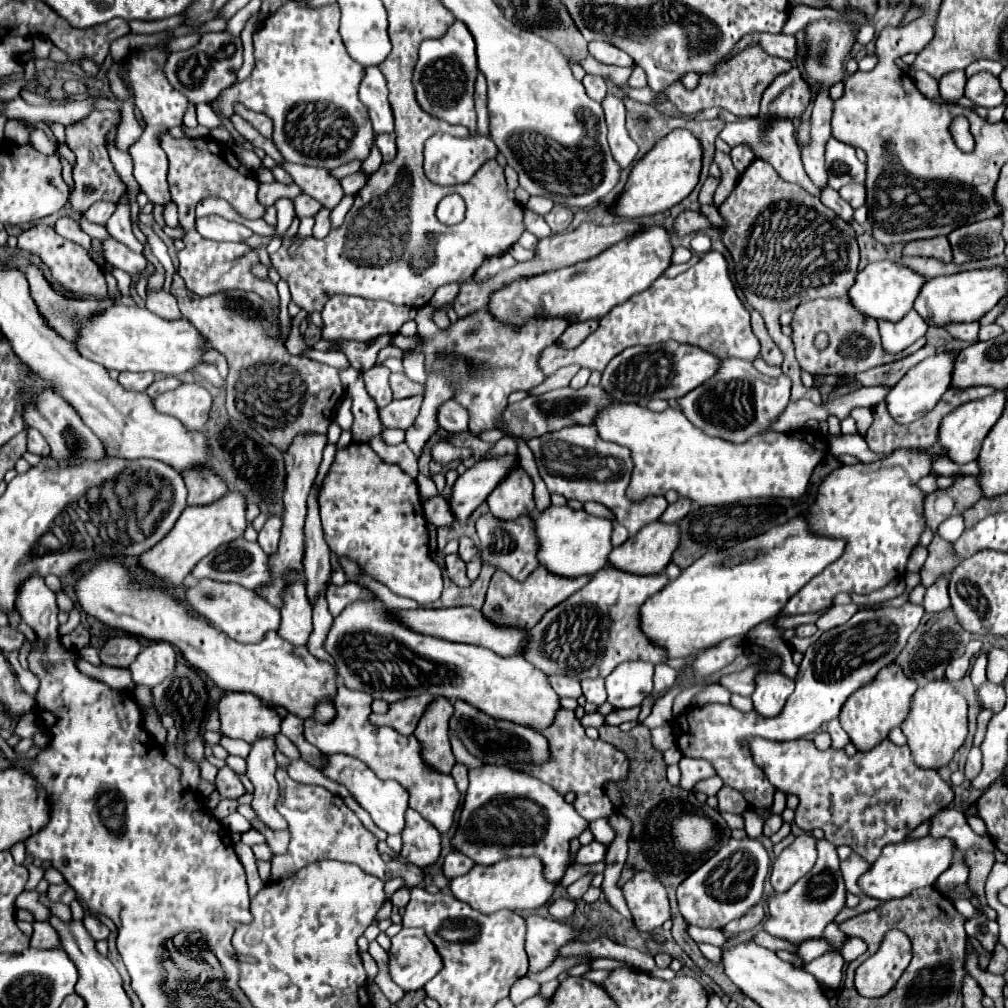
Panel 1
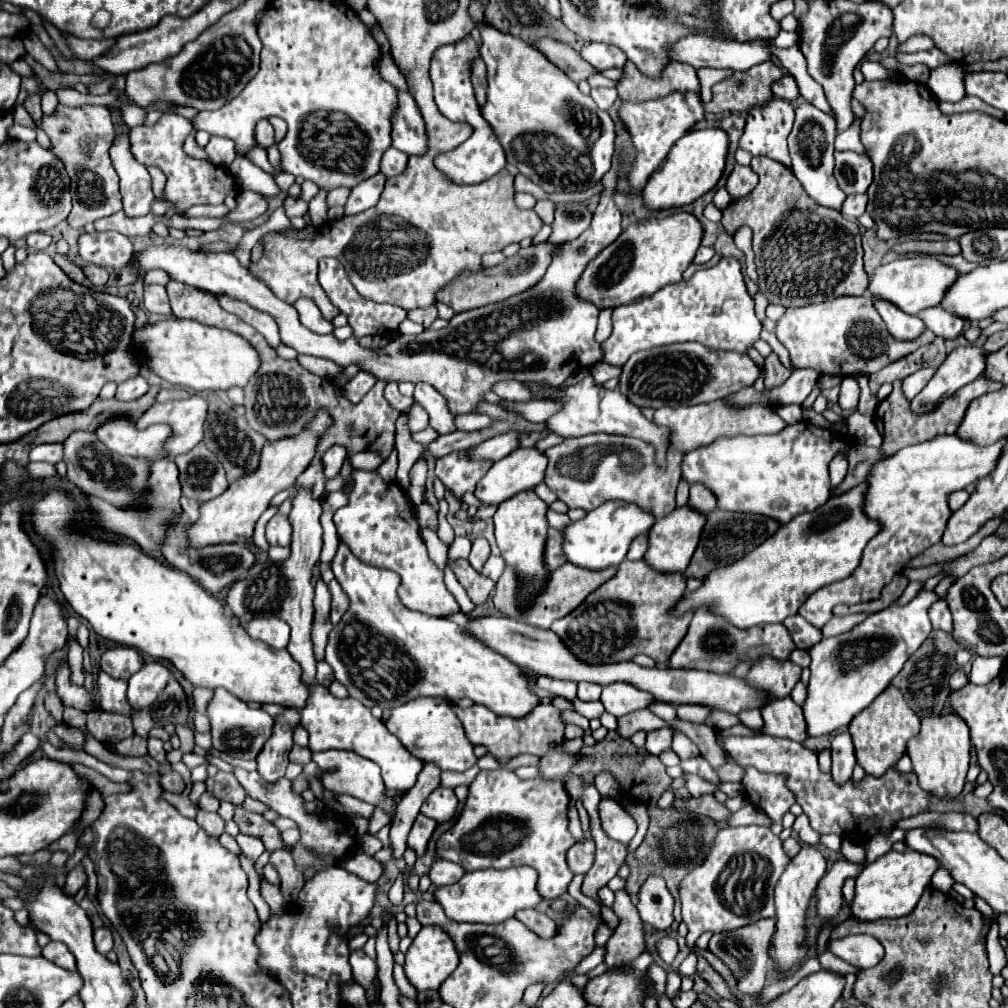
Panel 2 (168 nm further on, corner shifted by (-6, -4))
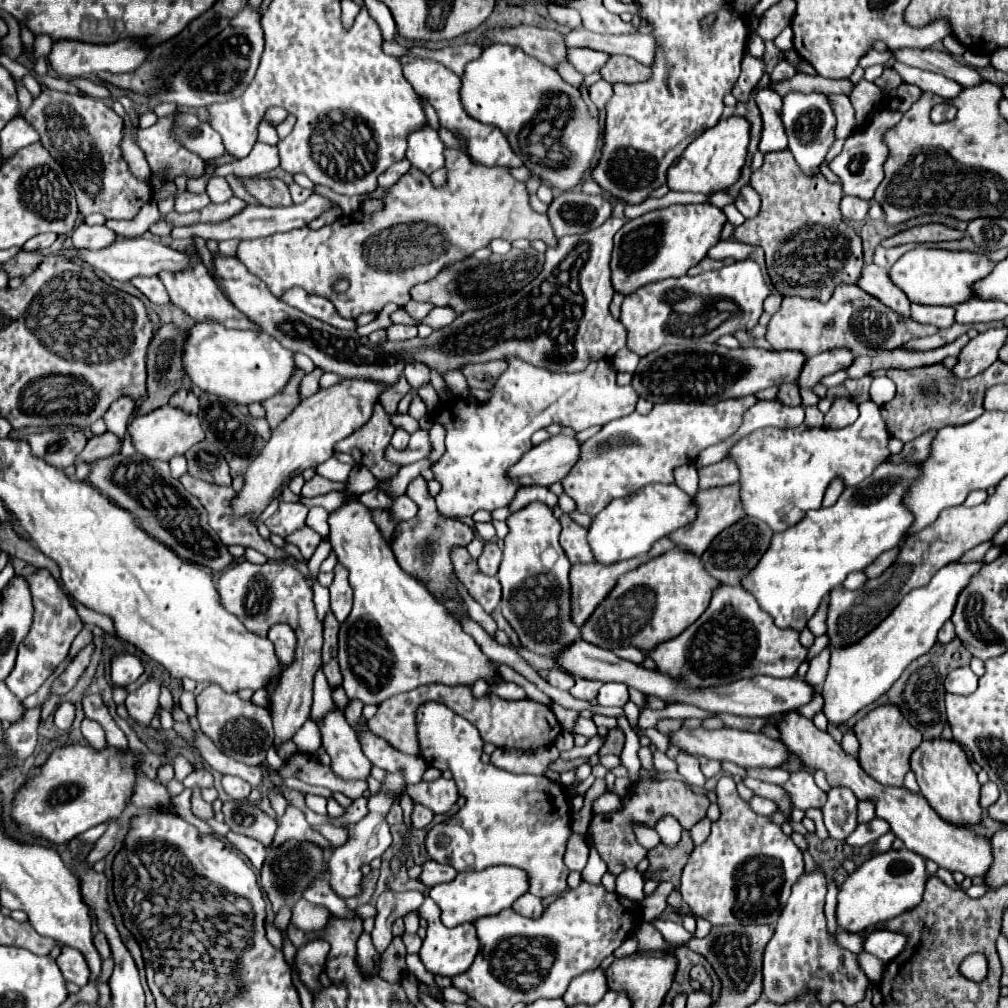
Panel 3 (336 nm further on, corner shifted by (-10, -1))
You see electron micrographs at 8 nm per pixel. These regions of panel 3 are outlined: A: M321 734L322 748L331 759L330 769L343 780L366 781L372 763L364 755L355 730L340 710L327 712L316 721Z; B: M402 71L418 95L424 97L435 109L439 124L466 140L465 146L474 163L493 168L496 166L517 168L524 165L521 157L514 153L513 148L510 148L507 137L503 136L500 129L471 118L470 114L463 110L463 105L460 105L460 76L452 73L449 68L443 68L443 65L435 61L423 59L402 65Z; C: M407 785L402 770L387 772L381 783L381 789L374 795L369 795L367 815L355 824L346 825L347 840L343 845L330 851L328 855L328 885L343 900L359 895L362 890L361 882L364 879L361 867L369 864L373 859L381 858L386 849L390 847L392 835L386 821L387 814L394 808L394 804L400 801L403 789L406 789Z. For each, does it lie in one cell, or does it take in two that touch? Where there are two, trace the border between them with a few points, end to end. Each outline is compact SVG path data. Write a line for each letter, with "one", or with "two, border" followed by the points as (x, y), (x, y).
A: one
B: one
C: one

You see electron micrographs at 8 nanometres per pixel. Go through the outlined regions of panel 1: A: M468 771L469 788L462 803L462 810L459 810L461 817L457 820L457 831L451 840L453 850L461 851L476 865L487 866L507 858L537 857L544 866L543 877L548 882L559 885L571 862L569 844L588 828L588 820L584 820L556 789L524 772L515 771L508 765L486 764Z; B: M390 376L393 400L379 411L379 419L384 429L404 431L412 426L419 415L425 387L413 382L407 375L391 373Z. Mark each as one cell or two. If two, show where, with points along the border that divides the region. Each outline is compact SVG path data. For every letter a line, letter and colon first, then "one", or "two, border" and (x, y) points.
A: one
B: two, border (423, 395), (410, 395), (400, 399), (393, 399)

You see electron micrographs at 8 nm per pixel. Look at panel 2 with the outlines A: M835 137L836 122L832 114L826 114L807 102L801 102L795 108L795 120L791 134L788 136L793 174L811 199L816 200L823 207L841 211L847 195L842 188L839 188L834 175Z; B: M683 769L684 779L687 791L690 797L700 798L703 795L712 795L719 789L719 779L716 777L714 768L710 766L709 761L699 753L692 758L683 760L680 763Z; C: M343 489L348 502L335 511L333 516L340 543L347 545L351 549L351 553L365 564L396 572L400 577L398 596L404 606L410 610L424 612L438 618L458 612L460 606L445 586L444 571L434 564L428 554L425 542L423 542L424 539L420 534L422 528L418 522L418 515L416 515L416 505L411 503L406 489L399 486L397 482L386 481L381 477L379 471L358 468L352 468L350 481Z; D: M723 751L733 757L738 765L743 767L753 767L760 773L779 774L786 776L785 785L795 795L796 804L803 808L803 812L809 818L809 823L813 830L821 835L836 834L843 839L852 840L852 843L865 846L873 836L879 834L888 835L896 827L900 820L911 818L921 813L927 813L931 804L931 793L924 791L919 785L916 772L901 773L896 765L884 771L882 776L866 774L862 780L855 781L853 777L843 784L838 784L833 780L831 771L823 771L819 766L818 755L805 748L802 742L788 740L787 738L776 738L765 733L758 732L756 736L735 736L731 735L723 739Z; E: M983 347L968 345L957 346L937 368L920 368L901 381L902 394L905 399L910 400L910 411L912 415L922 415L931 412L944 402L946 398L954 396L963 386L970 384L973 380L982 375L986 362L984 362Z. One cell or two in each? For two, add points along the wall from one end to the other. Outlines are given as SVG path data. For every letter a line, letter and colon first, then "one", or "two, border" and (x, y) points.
A: one
B: two, border (684, 773), (693, 773), (718, 784)
C: one
D: one
E: two, border (936, 368), (932, 376), (910, 401)

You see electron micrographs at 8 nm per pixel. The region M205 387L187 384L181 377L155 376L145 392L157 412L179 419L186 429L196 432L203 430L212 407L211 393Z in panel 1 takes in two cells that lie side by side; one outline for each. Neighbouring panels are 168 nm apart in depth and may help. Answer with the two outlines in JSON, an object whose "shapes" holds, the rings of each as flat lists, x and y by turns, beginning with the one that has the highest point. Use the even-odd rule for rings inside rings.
{"shapes":[[[155,376,153,383,147,387,145,390,147,396,149,398,157,398,160,394,164,394,165,392,176,390,179,385,183,382,181,377,162,377,162,376]],[[183,381,176,390,160,394,152,399,160,414,168,414,180,420,186,429,202,431,207,423,212,407,209,388,201,388]]]}

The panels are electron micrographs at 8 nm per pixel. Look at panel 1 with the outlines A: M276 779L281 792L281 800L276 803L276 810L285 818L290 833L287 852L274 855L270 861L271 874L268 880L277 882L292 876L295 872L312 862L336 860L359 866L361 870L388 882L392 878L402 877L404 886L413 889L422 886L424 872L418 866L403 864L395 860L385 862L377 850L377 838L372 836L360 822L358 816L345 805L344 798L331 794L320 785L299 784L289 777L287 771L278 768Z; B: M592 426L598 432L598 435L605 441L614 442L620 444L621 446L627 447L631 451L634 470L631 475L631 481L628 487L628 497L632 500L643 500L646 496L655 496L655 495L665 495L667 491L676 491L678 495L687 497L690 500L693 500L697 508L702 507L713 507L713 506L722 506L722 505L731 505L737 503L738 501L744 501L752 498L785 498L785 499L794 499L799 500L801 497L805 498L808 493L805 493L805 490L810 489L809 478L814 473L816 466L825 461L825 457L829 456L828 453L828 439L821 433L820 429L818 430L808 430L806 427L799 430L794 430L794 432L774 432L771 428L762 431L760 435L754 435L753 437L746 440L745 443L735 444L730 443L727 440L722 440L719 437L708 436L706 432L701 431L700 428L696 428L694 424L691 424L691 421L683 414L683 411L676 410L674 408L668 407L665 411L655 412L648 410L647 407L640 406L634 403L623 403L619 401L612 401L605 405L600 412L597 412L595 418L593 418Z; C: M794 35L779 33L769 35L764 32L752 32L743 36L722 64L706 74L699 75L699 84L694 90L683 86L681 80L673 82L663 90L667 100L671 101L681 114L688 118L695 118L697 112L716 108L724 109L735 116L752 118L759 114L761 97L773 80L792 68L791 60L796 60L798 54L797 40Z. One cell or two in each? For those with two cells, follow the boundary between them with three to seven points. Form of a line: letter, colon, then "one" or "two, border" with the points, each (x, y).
A: one
B: one
C: two, border (789, 61), (782, 57), (770, 55), (757, 44), (752, 44), (723, 62)

